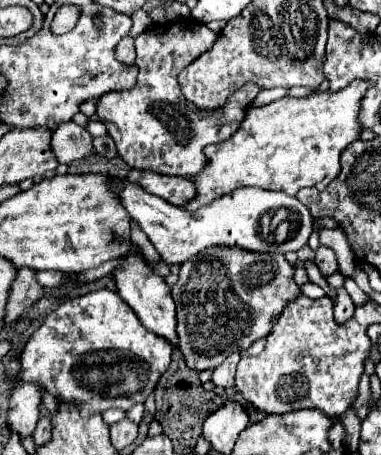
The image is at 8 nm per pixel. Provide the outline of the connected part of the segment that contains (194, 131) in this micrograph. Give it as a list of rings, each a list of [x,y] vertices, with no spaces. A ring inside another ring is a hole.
[[[193,18],[155,24],[135,38],[139,76],[131,90],[107,92],[97,100],[97,116],[106,125],[107,133],[117,146],[119,156],[137,170],[151,170],[171,176],[195,176],[205,166],[203,148],[227,140],[245,116],[247,104],[261,90],[255,84],[245,84],[227,102],[227,112],[205,112],[185,100],[177,84],[177,74],[207,52],[217,34]]]

